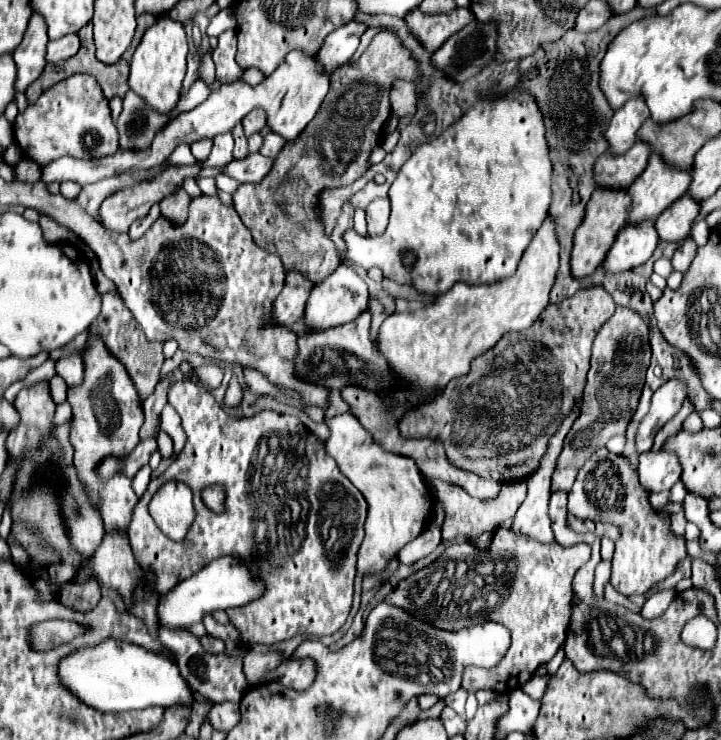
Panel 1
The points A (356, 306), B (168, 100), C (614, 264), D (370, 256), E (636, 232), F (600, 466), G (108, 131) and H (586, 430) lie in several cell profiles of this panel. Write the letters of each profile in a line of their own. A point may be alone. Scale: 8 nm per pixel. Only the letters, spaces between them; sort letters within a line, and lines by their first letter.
A
B
C E
D
F
G
H

